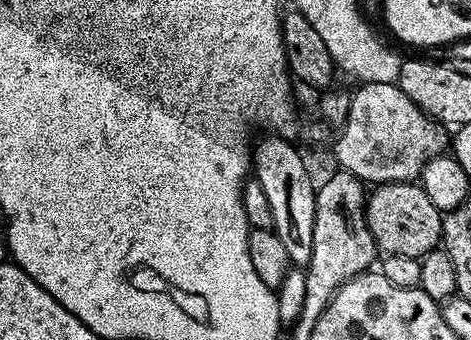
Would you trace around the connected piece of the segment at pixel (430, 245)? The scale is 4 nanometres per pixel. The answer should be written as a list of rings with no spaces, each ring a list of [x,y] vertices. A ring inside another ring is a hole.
[[[417,182],[376,185],[368,193],[365,201],[365,217],[378,249],[385,254],[407,254],[407,258],[420,258],[426,256],[433,248],[438,247],[443,240],[441,235],[443,213],[435,206],[435,202],[431,202],[431,198],[427,198],[427,194]]]

